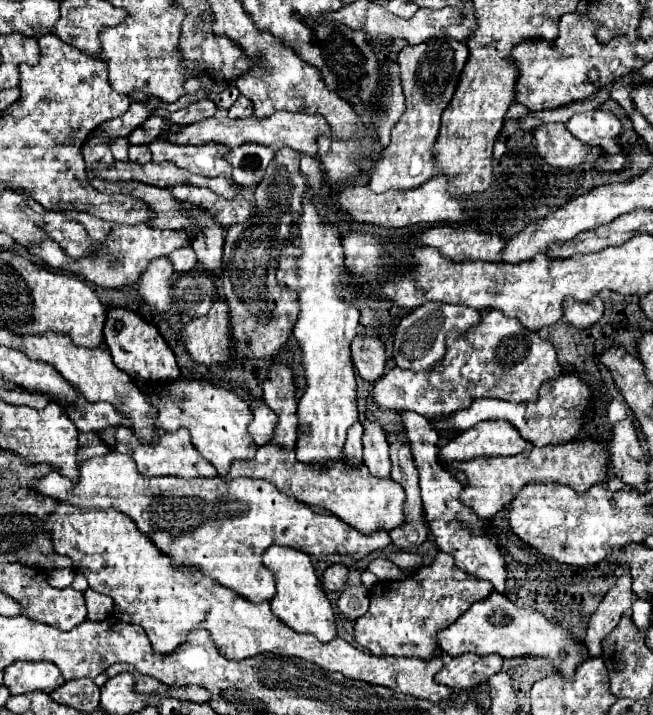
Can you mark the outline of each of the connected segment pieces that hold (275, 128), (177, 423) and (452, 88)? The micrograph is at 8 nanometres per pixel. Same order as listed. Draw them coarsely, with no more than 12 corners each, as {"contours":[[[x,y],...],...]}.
{"contours":[[[278,110],[268,118],[208,118],[164,132],[176,144],[254,142],[316,154],[322,116]],[[208,382],[150,394],[156,428],[188,428],[192,444],[228,474],[258,446],[242,398]],[[468,48],[398,52],[406,112],[368,186],[416,188],[438,172],[434,144]]]}

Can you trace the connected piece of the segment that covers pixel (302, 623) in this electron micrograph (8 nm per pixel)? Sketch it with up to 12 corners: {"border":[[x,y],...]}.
{"border":[[270,546],[272,614],[320,642],[336,636],[334,612],[310,556]]}

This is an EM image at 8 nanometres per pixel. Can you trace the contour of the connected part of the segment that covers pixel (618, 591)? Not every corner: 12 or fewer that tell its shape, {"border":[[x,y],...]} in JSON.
{"border":[[624,568],[588,618],[586,646],[602,656],[602,642],[632,606],[632,576]]}

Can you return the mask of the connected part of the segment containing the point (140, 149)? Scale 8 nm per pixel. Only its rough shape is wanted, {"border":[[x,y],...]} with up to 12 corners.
{"border":[[130,146],[130,160],[150,162],[148,146]]}

